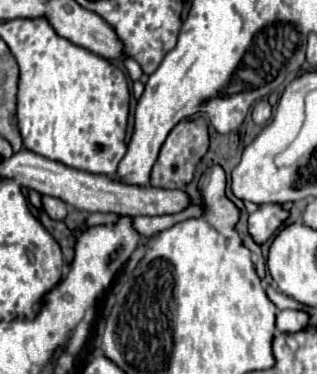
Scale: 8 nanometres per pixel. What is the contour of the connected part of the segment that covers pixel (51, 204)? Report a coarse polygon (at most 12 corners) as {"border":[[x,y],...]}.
{"border":[[42,197],[50,219],[64,221],[68,207],[62,199]]}

